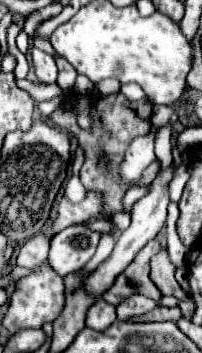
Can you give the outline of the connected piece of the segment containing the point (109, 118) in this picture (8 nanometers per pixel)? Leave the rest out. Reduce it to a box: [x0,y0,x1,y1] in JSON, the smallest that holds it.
[50,92,160,222]

